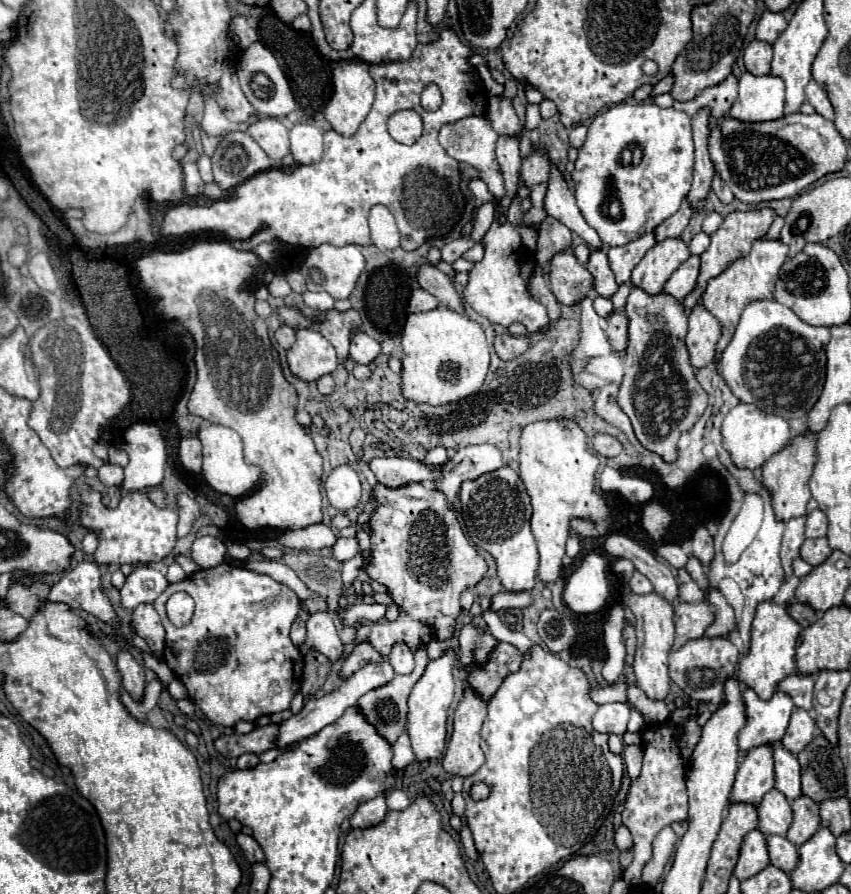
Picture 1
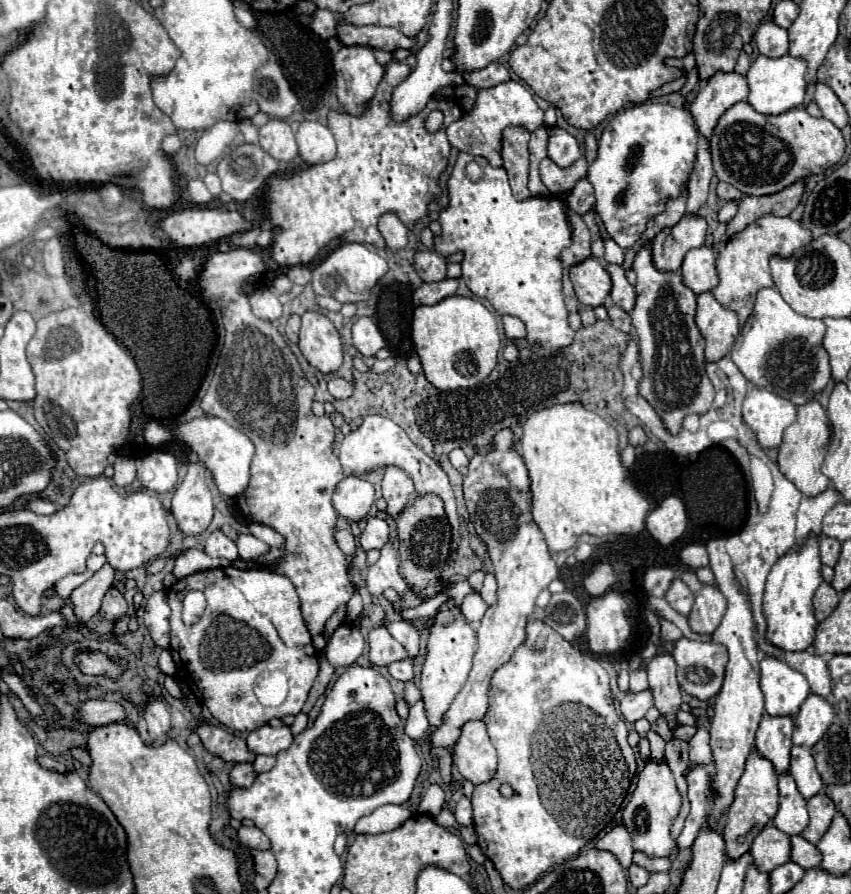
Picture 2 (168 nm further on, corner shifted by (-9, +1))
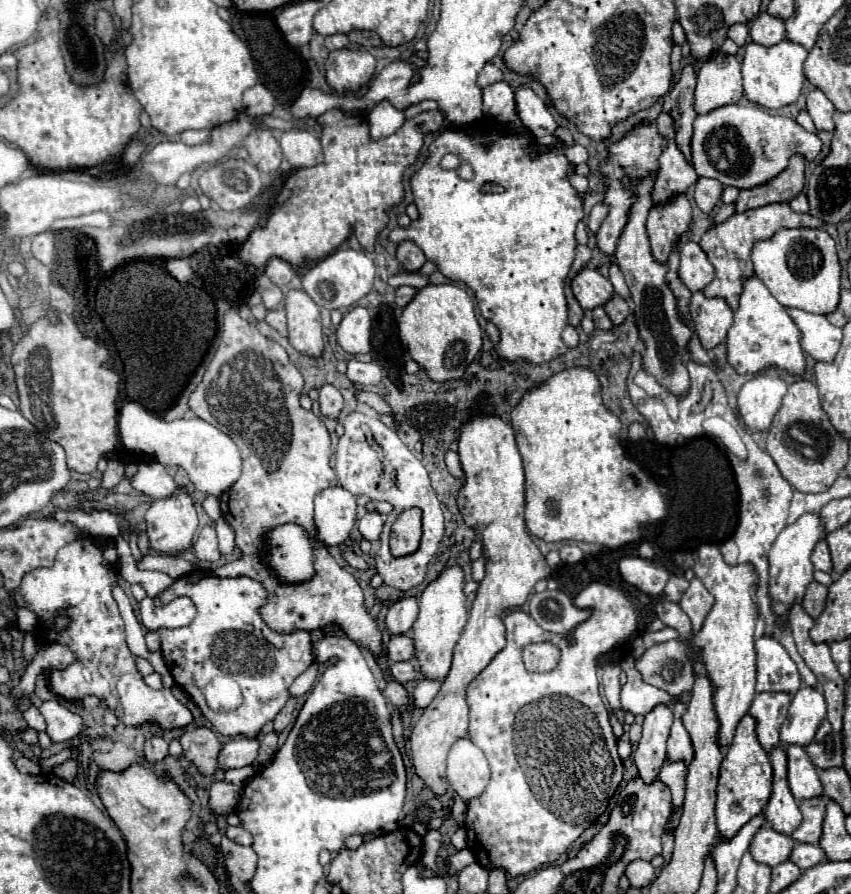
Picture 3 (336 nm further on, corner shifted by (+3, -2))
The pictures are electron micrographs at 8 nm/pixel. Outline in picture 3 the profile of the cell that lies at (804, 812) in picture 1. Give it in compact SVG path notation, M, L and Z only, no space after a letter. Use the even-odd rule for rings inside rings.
M818 796L818 798L802 800L798 806L800 806L800 812L802 812L802 824L790 836L796 842L818 844L818 840L822 836L822 820L824 820L824 812L826 812L824 800Z

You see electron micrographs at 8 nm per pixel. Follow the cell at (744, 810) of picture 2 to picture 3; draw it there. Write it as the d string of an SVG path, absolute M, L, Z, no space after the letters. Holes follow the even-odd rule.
M744 716L736 728L736 736L732 746L726 750L722 766L720 766L720 780L718 780L718 802L716 802L716 818L718 818L718 832L722 842L728 842L736 832L748 824L754 816L758 816L770 800L772 792L772 766L768 754L756 740L754 734L754 718Z

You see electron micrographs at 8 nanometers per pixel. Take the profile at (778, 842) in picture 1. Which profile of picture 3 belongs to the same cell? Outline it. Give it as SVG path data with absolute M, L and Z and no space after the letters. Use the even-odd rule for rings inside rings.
M796 844L792 854L790 854L790 860L800 868L800 870L806 870L806 868L812 868L816 864L820 864L824 860L824 852L814 846L814 844Z

